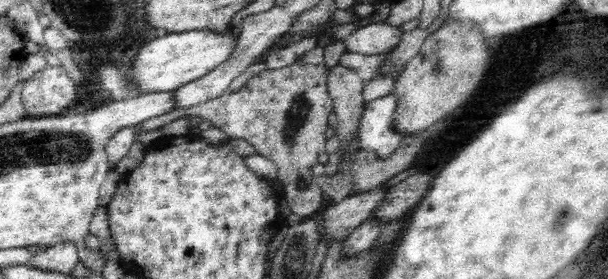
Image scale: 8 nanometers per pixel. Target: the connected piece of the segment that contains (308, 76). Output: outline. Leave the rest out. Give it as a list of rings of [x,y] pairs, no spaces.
[[[291,64],[281,70],[263,70],[257,76],[253,76],[239,92],[231,92],[229,88],[217,98],[149,118],[138,124],[139,130],[136,134],[147,134],[181,117],[199,116],[207,119],[231,139],[247,140],[256,148],[256,154],[274,162],[277,166],[278,180],[283,183],[282,198],[289,203],[293,214],[305,219],[320,212],[319,208],[324,199],[323,191],[311,172],[311,166],[318,163],[317,156],[325,150],[331,133],[327,118],[332,108],[327,68],[323,64]]]

